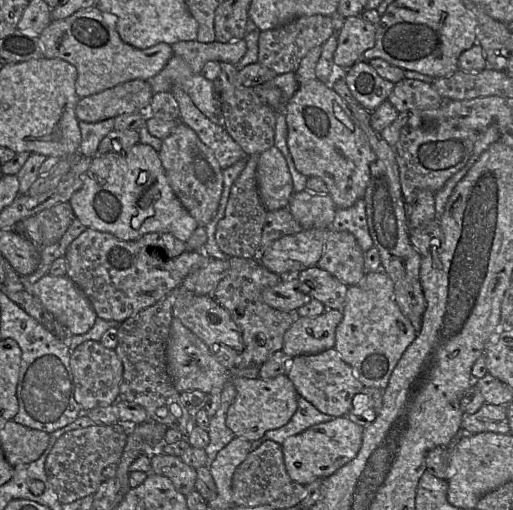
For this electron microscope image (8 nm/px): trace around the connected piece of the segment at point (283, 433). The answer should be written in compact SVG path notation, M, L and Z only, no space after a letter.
M298 395L297 402L297 409L288 423L267 431L260 439L251 442L252 450L258 448L266 440L273 440L282 444L289 436L299 434L315 424L327 422L334 418L332 415L319 411L300 395Z

